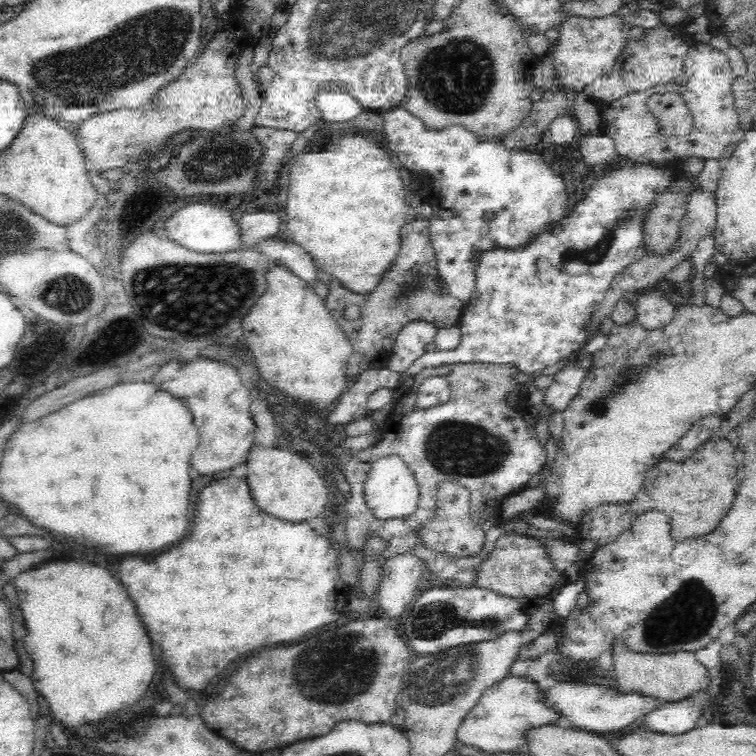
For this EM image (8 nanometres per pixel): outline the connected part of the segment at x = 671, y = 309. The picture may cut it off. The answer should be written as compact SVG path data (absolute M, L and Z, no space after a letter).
M652 290L634 302L635 321L648 330L664 328L673 319L676 310L676 306L658 290Z

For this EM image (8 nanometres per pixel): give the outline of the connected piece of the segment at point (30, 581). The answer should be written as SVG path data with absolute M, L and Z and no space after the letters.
M64 559L43 562L16 575L2 586L2 591L26 626L26 636L20 641L32 657L33 671L30 677L34 688L40 698L48 702L58 722L68 728L83 728L84 724L104 720L112 712L130 708L148 692L156 674L156 664L150 654L150 640L144 634L142 624L136 620L134 604L128 602L124 588L116 586L106 570L92 564L66 562Z

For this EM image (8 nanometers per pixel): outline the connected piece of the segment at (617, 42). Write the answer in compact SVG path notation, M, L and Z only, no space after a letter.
M623 13L612 14L606 18L579 18L570 16L558 32L556 52L552 56L560 80L561 89L573 94L582 90L593 80L605 75L611 66L620 58L621 52L628 42L630 28L625 25Z

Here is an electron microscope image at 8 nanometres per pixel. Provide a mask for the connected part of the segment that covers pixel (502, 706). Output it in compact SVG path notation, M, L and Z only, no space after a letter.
M506 676L490 686L456 729L458 745L474 746L482 752L518 752L525 746L523 732L528 727L558 724L561 719L539 701L539 685L526 677Z

